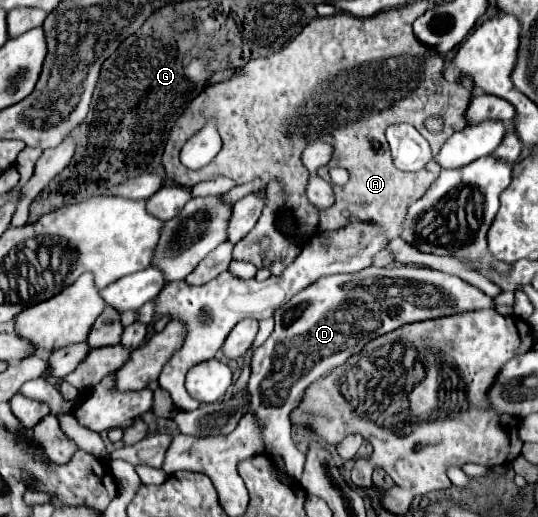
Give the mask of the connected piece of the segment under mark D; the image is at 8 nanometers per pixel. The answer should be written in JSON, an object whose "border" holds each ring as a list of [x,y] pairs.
{"border":[[[371,266],[355,274],[321,276],[299,290],[275,310],[275,330],[253,354],[251,362],[247,392],[251,396],[251,414],[263,426],[261,438],[265,452],[269,456],[281,456],[287,474],[299,480],[305,454],[297,450],[291,440],[289,412],[299,404],[307,384],[315,382],[323,372],[347,362],[349,356],[359,352],[375,336],[387,334],[403,324],[487,308],[495,308],[493,298],[459,276],[415,266]]]}

